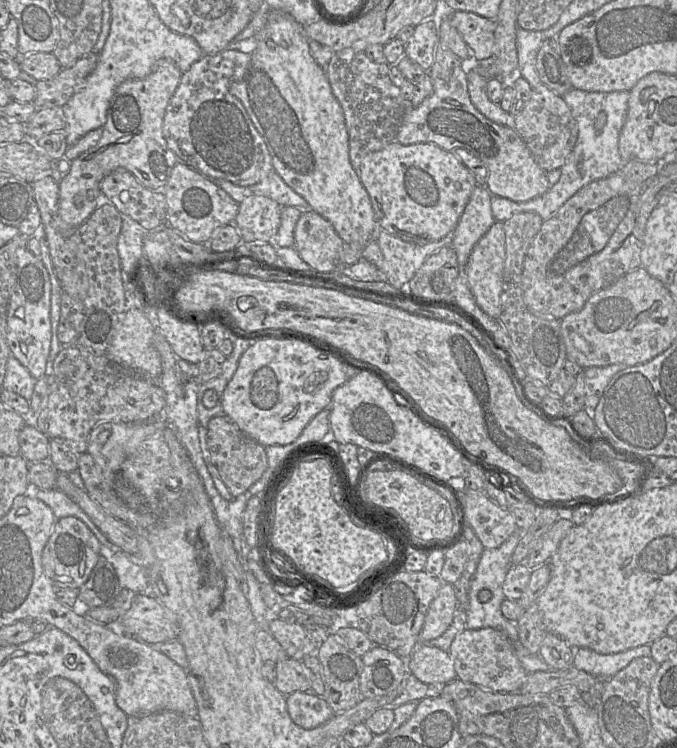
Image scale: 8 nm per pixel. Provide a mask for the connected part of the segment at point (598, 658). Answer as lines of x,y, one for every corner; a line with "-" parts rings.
642,645
615,654
599,654
589,648
575,648
573,666
599,680
608,680
634,659
651,657
651,646

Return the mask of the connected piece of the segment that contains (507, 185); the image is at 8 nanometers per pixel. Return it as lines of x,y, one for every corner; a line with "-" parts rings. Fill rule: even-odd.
439,40
434,62
427,71
433,92
417,107
407,107
396,141
402,145
431,143
446,151
466,150
487,167
485,188
491,196
526,202
542,195
551,187
547,173
535,162
517,131
490,121
471,102
467,73
475,67
478,67
478,61
461,60

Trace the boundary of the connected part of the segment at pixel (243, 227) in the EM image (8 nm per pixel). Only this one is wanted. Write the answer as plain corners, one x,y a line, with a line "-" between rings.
262,195
246,197
239,203
234,224
246,245
273,242
281,221
281,208
276,201

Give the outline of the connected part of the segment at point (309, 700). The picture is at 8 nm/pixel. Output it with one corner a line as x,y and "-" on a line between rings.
296,691
286,696
291,720
303,729
313,729
334,716
329,704
316,693

